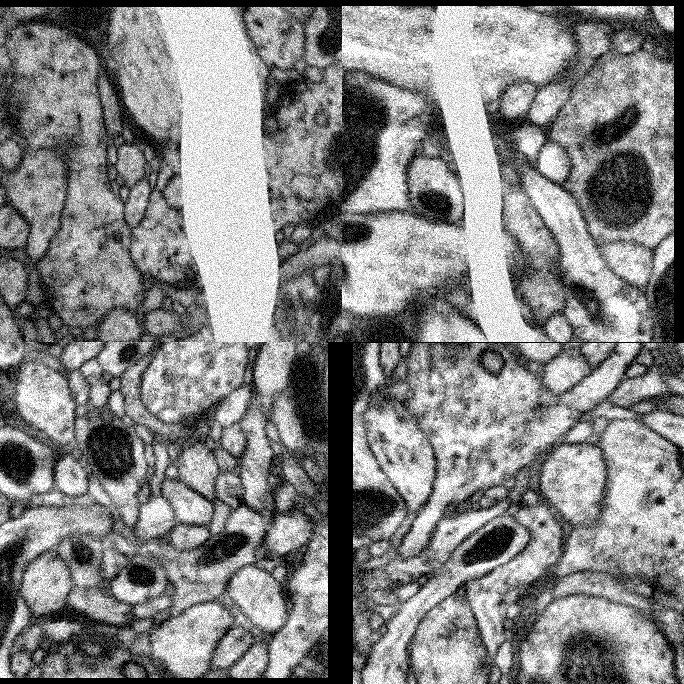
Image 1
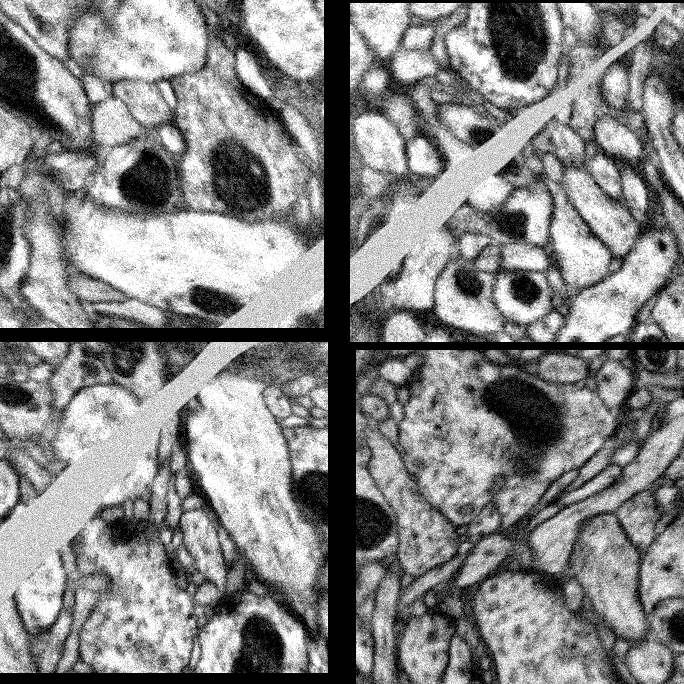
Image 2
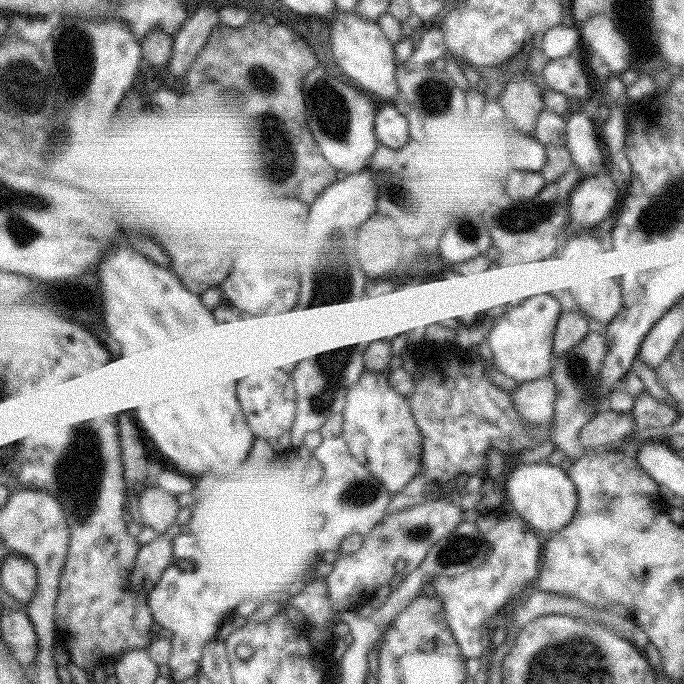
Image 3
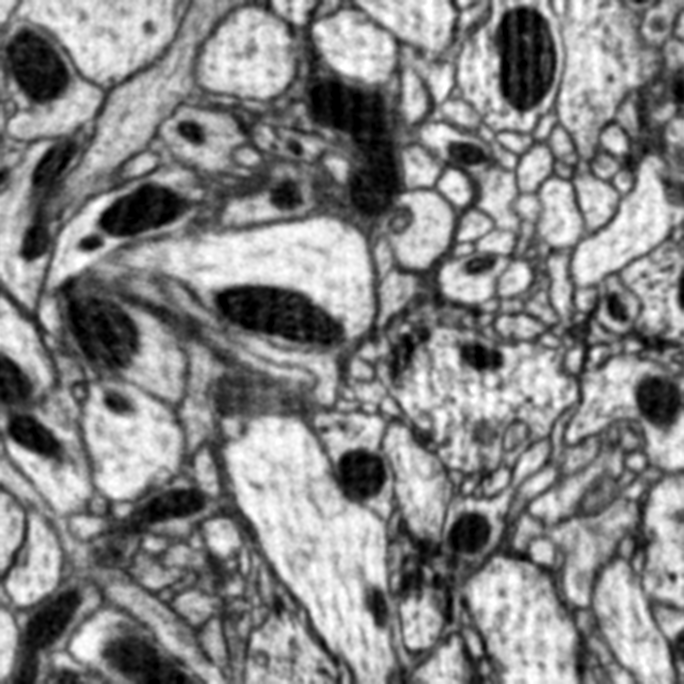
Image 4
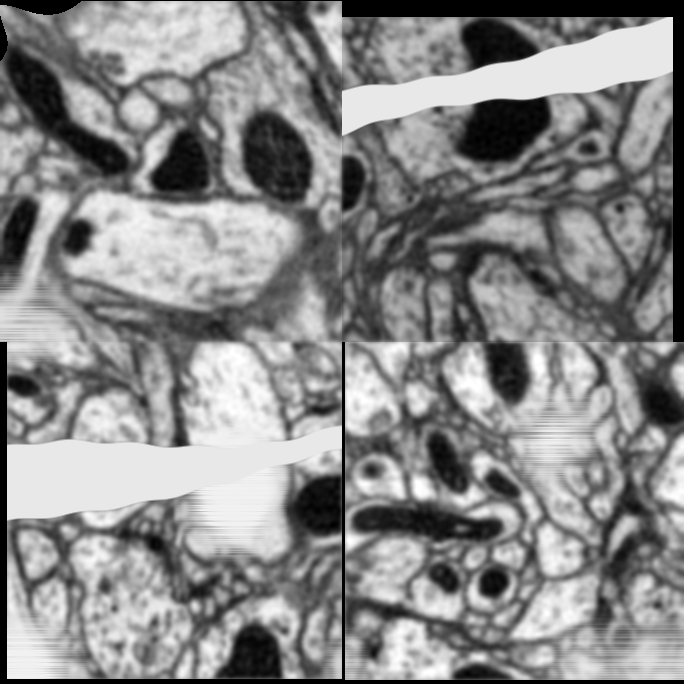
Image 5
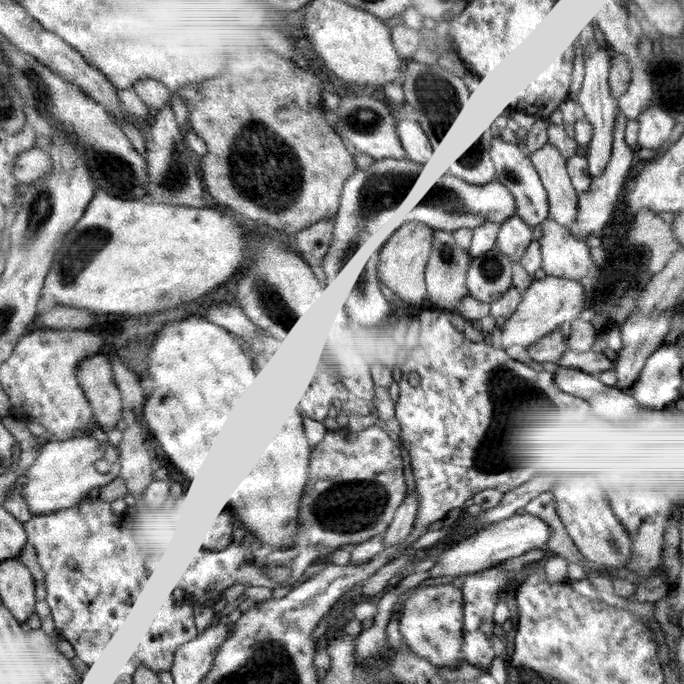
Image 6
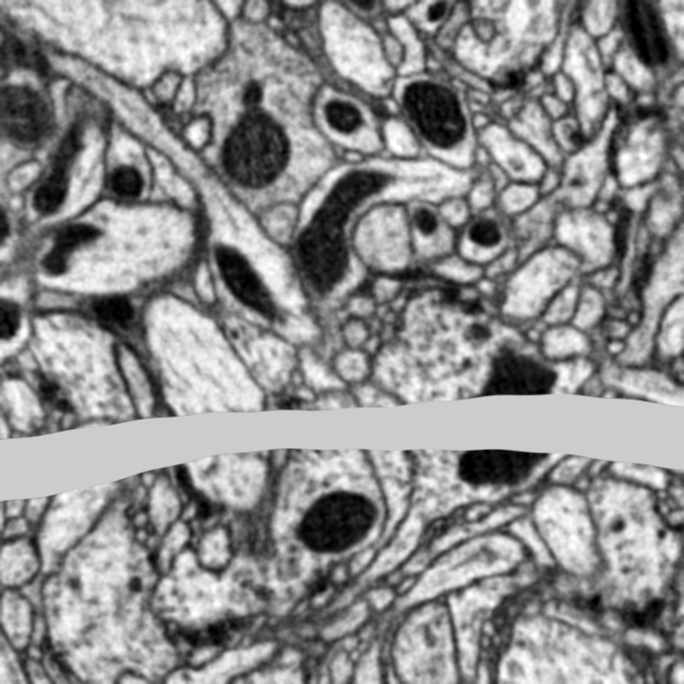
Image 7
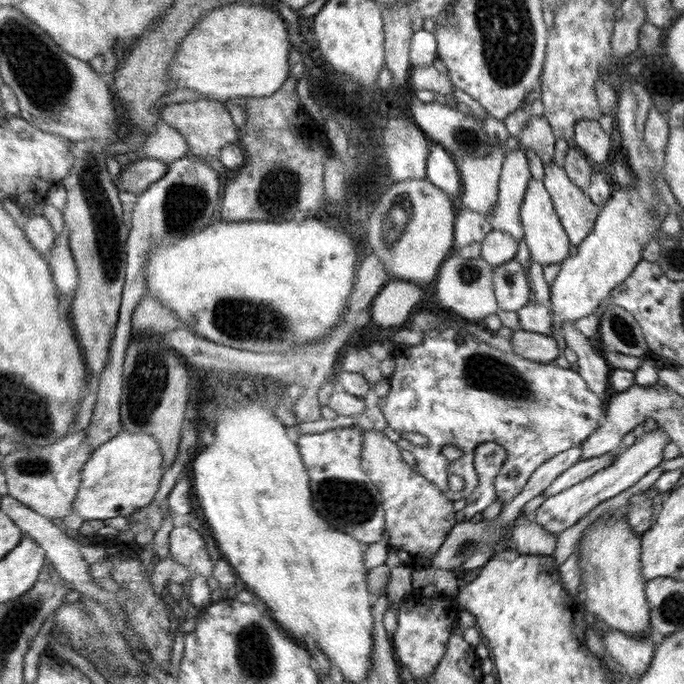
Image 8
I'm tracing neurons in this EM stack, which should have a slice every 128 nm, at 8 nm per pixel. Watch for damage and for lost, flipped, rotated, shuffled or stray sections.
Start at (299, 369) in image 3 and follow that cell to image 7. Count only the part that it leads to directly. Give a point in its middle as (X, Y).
(329, 268)

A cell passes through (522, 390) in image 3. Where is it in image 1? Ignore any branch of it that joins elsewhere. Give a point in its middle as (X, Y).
(564, 373)

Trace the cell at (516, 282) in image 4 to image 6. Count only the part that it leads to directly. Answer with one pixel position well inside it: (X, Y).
(491, 275)

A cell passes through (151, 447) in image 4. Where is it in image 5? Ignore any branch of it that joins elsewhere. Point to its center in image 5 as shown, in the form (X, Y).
(118, 422)

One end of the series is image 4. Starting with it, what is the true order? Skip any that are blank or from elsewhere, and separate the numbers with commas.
4, 8, 2, 5, 6, 7, 1, 3

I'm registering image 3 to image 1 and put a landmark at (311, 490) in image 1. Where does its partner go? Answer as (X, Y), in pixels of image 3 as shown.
(646, 125)

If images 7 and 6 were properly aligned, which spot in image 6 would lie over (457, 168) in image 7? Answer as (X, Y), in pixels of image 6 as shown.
(471, 188)

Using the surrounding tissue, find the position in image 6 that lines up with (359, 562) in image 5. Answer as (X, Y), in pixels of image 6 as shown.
(387, 246)

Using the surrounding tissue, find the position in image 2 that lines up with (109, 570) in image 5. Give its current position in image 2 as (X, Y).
(101, 559)

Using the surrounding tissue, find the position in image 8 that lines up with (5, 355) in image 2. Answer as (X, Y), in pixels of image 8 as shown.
(25, 415)

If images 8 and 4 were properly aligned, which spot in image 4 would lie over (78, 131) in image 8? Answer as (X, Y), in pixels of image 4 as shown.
(58, 136)

